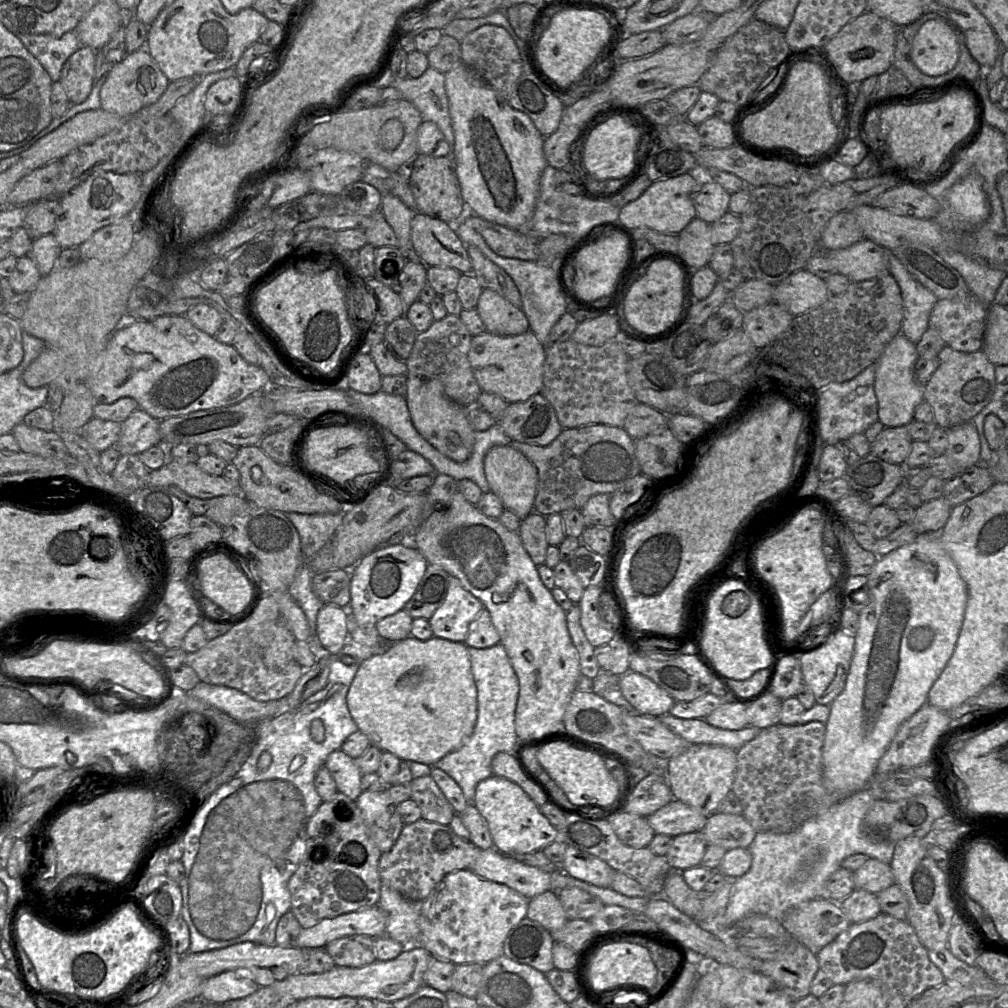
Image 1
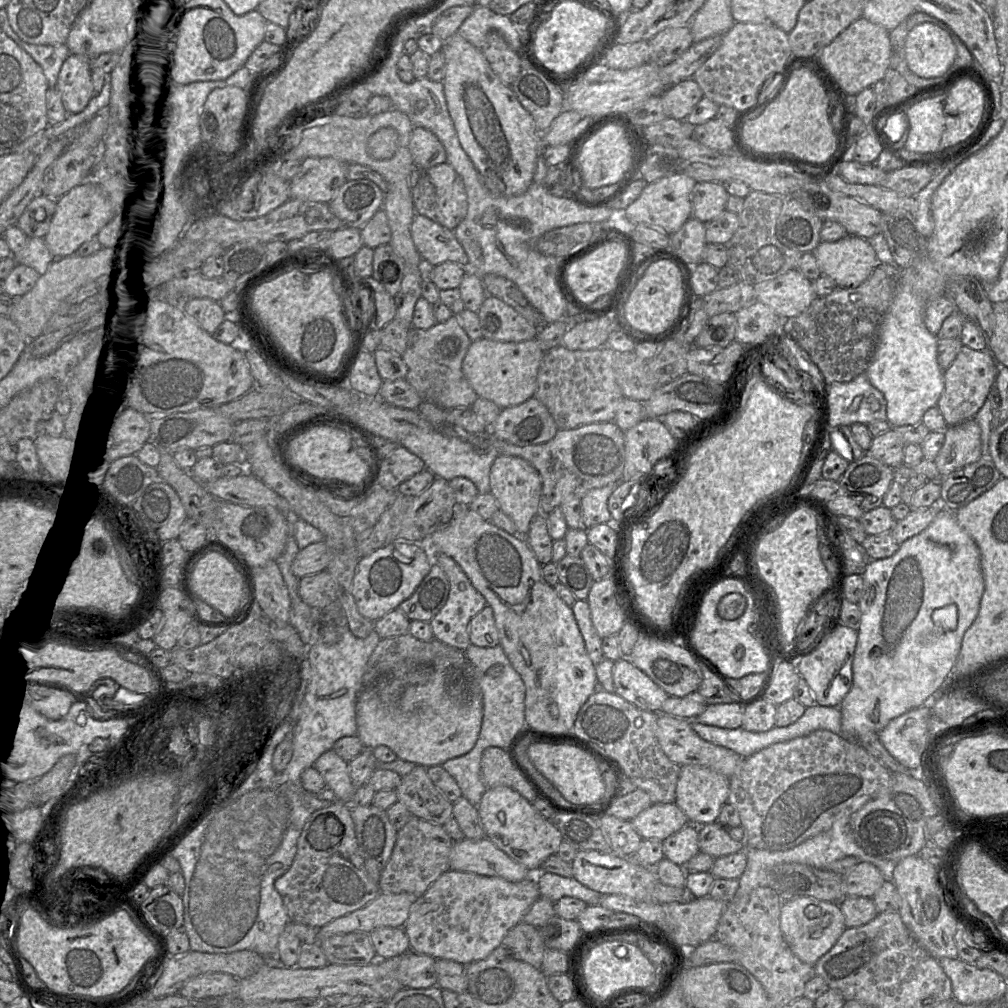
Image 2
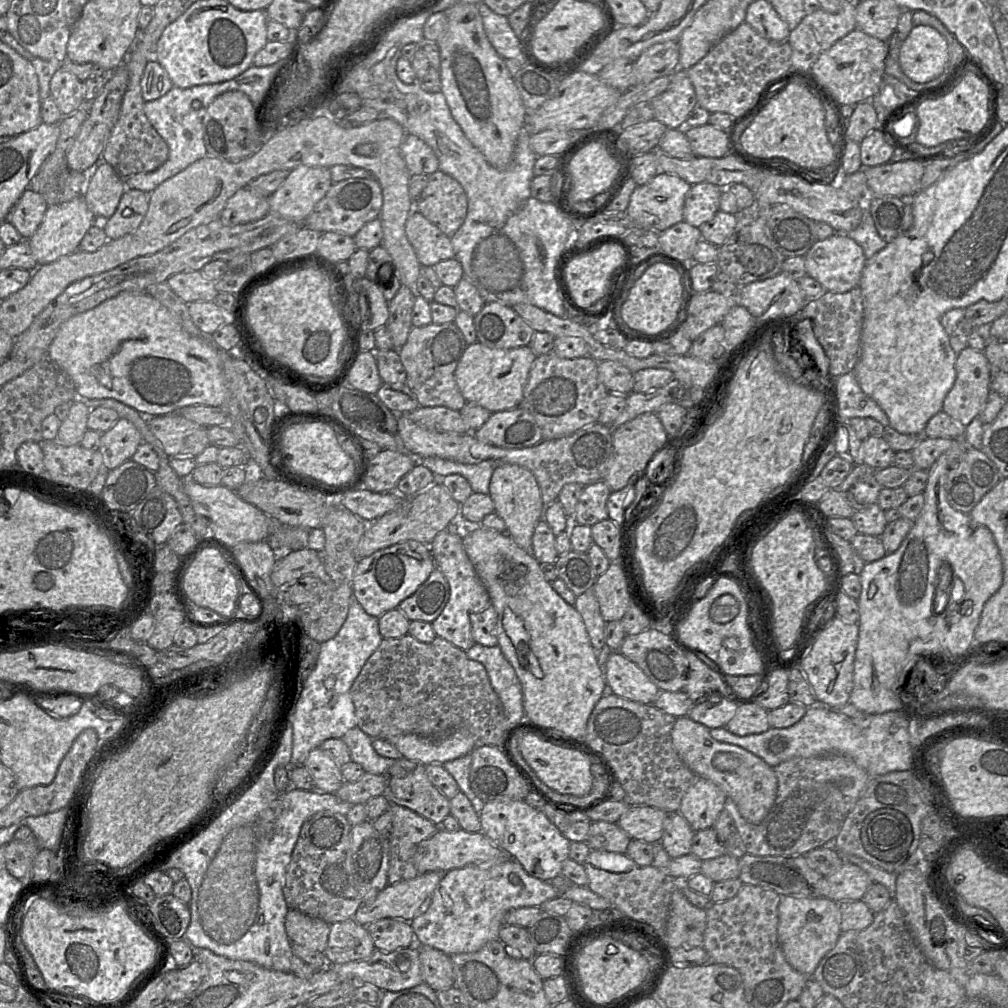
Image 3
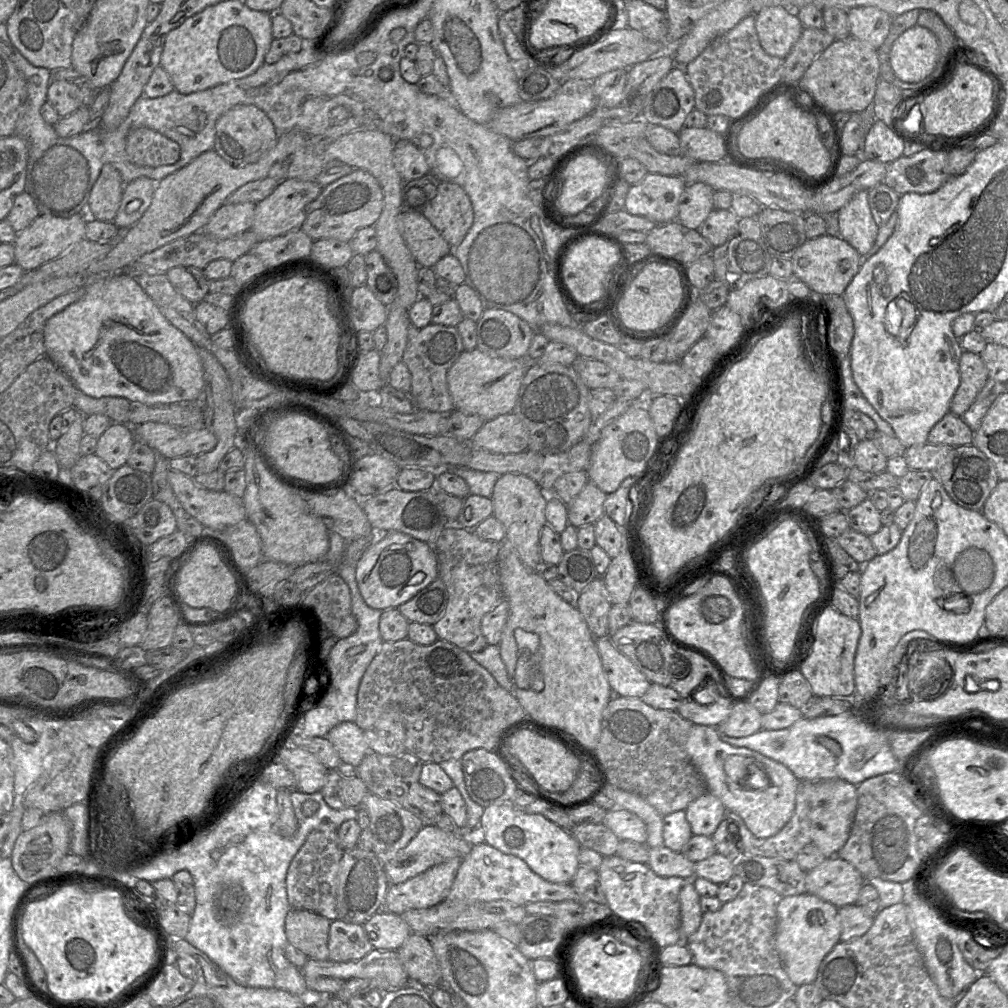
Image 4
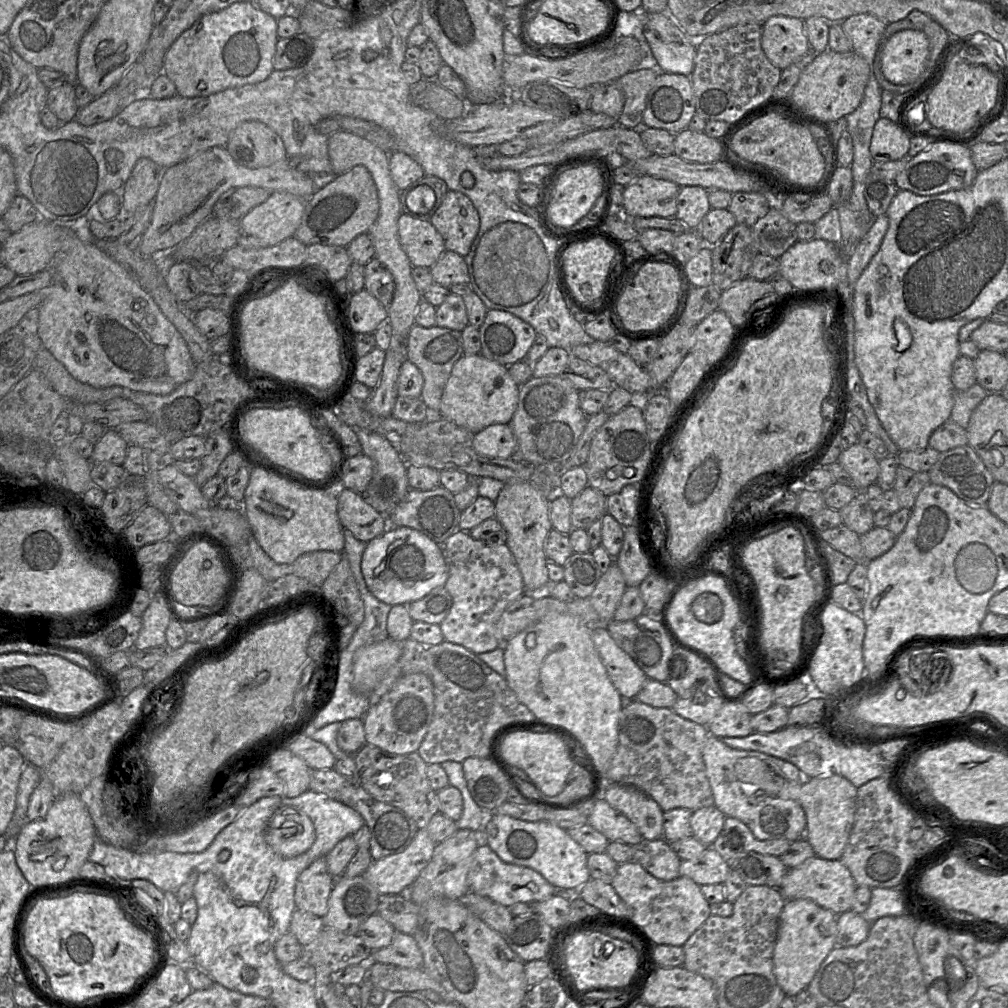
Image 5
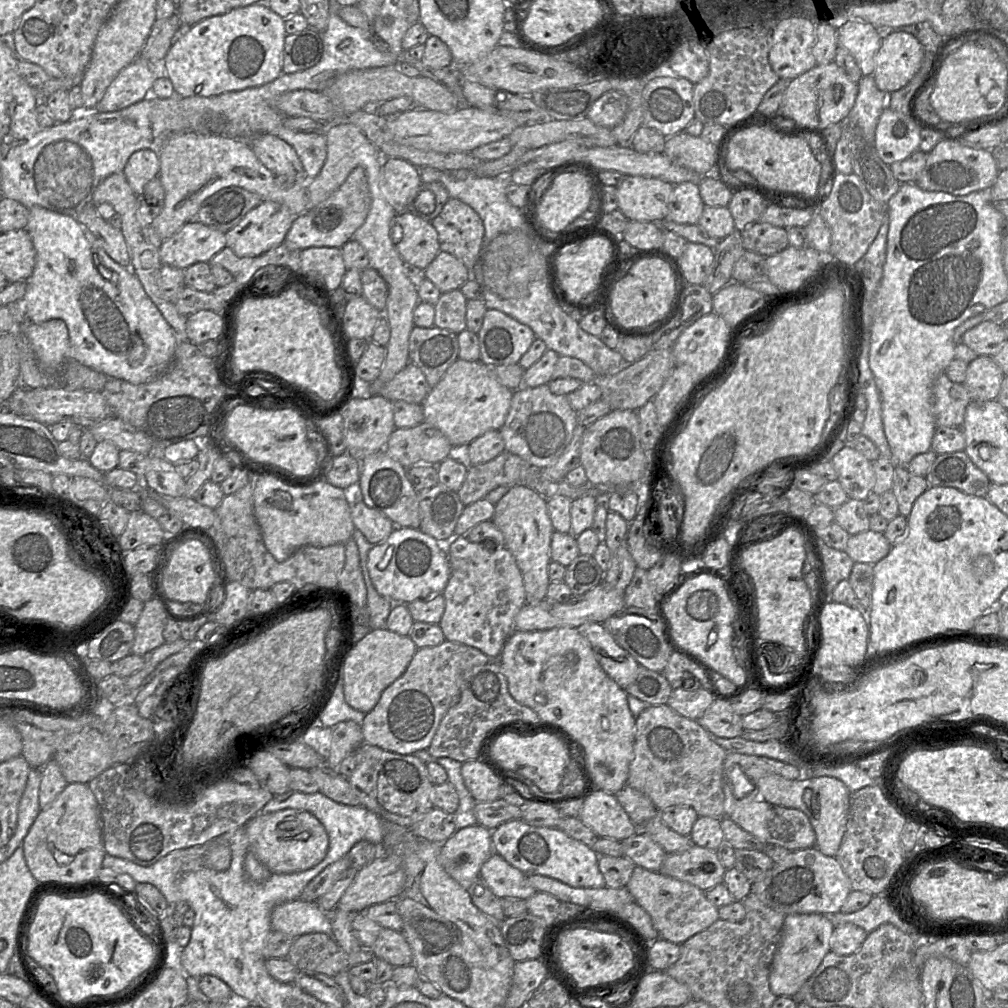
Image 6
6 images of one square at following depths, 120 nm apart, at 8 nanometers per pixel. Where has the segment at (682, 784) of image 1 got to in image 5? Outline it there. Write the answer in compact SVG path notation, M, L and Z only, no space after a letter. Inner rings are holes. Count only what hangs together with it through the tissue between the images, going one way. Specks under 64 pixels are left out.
M715 805L692 812L692 835L706 847L711 847L722 833L726 816Z

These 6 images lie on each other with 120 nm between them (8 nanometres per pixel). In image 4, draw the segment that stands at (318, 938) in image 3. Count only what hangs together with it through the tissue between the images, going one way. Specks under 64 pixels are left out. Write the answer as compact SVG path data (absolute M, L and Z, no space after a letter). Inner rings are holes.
M290 909L284 925L287 941L309 959L327 960L330 923L317 913Z

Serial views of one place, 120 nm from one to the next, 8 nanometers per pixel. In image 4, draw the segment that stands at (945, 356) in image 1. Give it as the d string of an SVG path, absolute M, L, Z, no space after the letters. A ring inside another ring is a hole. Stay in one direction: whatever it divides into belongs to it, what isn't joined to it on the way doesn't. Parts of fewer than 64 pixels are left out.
M963 351L959 369L960 384L951 401L950 412L961 417L989 380L989 374L981 356L968 351Z

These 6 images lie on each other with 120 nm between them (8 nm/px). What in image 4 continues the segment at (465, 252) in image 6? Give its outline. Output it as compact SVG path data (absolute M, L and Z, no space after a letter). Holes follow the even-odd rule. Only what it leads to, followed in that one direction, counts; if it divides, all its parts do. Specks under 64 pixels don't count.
M452 182L439 183L436 196L422 214L453 248L462 242L474 220L469 196Z

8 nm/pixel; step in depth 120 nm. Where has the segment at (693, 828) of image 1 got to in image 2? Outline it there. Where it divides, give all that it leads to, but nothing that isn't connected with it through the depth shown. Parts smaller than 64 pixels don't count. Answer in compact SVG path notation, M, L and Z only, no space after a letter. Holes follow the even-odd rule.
M675 802L656 803L641 811L631 823L643 839L663 841L689 824L689 819Z

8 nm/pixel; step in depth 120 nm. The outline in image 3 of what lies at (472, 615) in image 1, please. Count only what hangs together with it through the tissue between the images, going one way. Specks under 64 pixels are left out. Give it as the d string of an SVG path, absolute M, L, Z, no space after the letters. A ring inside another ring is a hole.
M444 530L430 544L424 545L431 552L436 567L444 575L450 589L449 600L441 614L431 623L432 629L436 636L467 651L476 644L471 634L470 615L482 611L490 604L489 593L464 550L461 535Z

